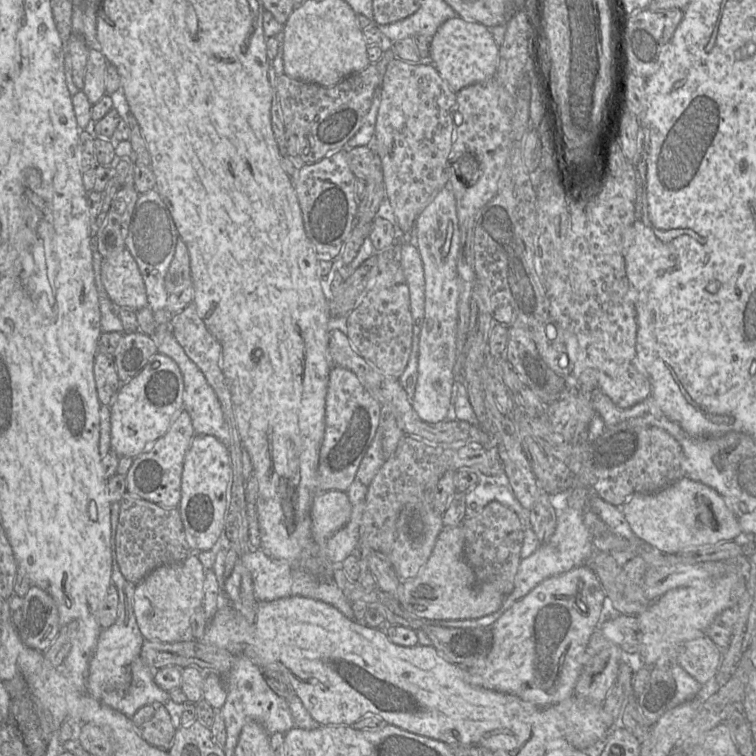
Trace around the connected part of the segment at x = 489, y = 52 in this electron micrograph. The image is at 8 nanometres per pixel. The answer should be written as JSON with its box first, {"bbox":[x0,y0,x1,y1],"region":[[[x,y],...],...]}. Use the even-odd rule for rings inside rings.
{"bbox":[429,16,499,93],"region":[[[460,16],[441,24],[429,43],[430,63],[455,93],[469,85],[493,78],[498,66],[498,56],[499,46],[489,28]]]}

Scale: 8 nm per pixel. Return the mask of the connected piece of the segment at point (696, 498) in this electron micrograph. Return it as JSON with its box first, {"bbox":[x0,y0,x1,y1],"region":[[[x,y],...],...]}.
{"bbox":[621,478,742,553],"region":[[[682,478],[653,493],[635,493],[621,506],[633,533],[664,553],[678,553],[695,546],[726,543],[742,534],[740,525],[713,488]]]}

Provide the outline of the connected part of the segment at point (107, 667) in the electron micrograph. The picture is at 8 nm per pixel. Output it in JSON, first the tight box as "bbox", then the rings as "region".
{"bbox":[86,501,186,729],"region":[[[120,501],[111,504],[111,555],[112,574],[111,584],[118,590],[119,603],[117,618],[114,624],[102,629],[99,634],[95,651],[90,659],[86,683],[86,693],[101,703],[120,711],[129,718],[144,705],[155,702],[161,703],[169,712],[173,726],[177,729],[181,724],[181,715],[186,703],[174,702],[169,693],[161,689],[154,681],[154,670],[143,663],[140,658],[144,637],[138,627],[133,599],[136,584],[128,581],[122,574],[116,554],[116,531],[120,516]]]}

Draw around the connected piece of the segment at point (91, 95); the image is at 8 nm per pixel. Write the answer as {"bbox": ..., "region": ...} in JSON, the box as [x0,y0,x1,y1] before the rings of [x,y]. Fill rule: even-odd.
{"bbox":[83,49,109,105],"region":[[[91,49],[88,57],[83,91],[94,105],[106,94],[109,63],[100,49]]]}

